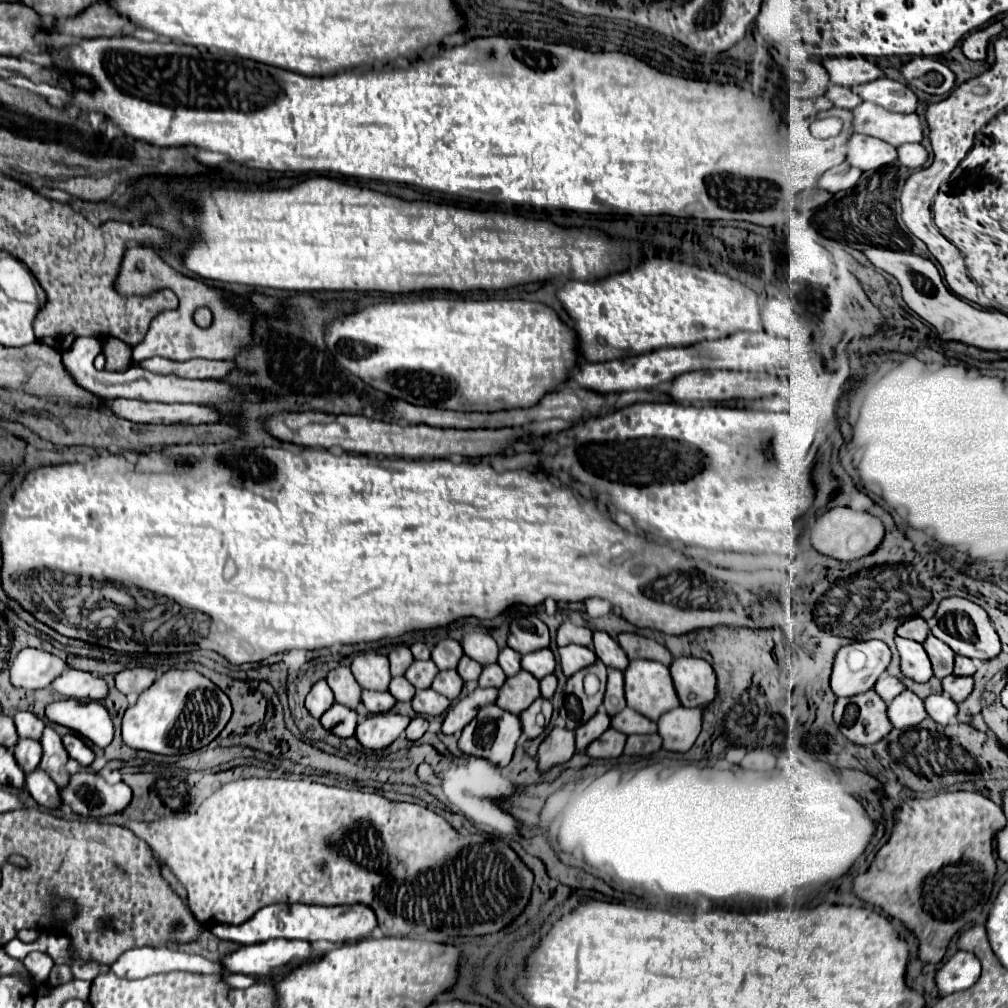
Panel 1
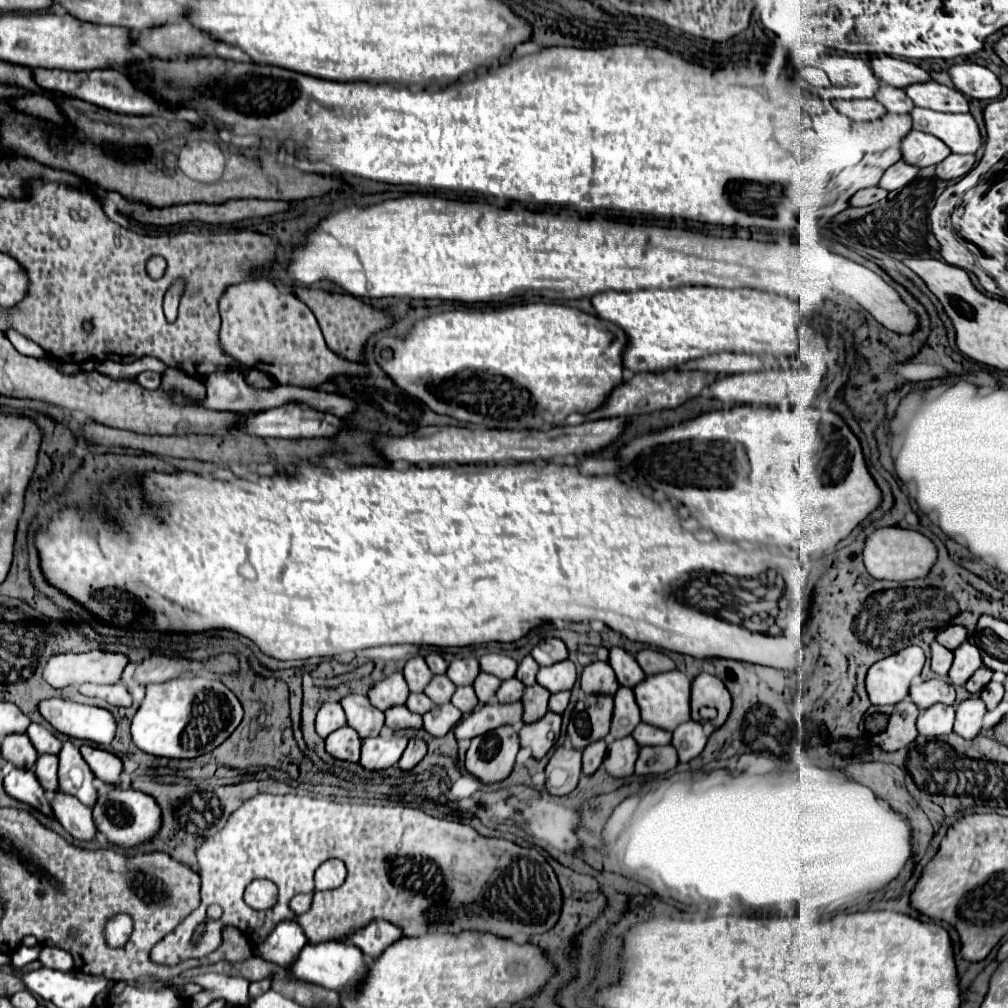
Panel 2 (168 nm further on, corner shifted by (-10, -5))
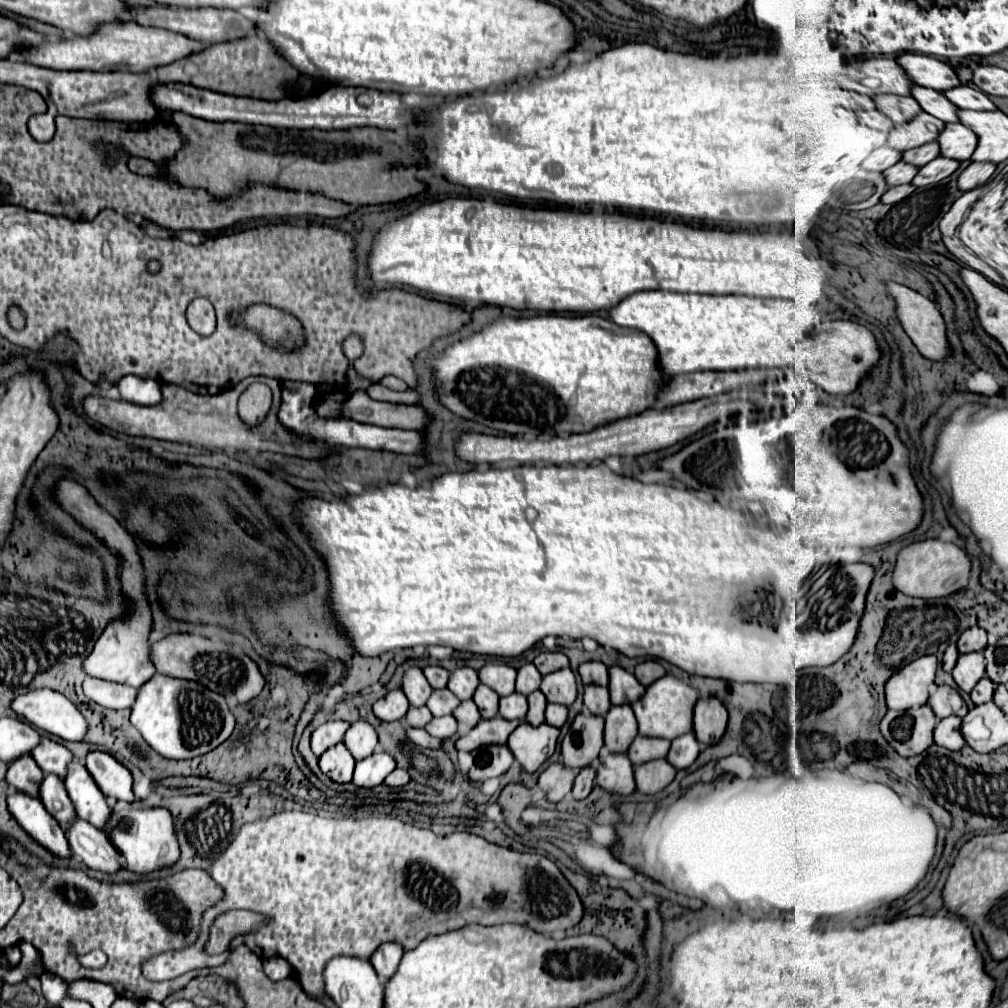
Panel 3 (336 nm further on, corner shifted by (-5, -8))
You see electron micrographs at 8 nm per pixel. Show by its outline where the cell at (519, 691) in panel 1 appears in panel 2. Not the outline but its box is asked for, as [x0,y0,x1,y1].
[522,685,550,723]

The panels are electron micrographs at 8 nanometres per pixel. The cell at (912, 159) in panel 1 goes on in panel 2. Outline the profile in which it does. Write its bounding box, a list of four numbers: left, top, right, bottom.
[936,155,978,179]

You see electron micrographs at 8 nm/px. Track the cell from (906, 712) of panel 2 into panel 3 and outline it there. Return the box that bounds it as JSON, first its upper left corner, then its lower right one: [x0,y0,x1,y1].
[907,706,935,754]

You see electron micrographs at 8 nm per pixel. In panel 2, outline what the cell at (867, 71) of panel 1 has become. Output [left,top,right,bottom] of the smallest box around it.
[870,57,930,87]

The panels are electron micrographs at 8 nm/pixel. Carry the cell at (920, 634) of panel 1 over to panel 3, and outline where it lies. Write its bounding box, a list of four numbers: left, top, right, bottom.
[957,628,987,654]

